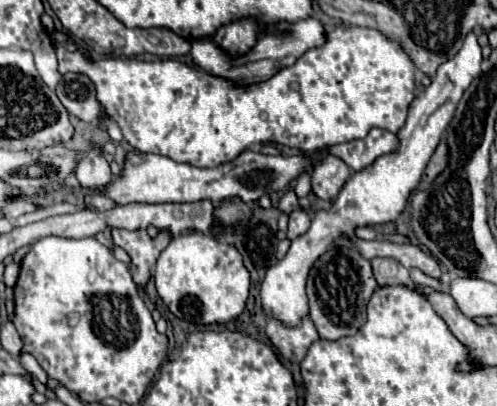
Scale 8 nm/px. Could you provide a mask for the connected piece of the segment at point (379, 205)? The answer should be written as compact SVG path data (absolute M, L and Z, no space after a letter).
M469 32L465 36L465 42L461 50L447 62L443 62L437 68L437 74L431 82L431 86L425 90L425 94L419 94L411 106L405 126L397 132L399 138L399 150L391 154L383 154L373 164L369 164L365 170L353 172L351 178L341 188L337 200L333 202L331 210L319 210L313 216L313 224L307 234L295 238L291 242L289 252L283 260L279 260L275 266L271 266L261 282L261 306L263 312L269 318L279 320L283 326L299 326L305 316L309 316L309 302L305 294L305 284L309 270L313 262L325 254L331 240L339 238L341 234L353 234L357 226L369 226L369 224L385 224L391 220L397 220L399 214L405 210L409 196L417 190L423 170L435 152L449 120L453 118L453 112L457 108L457 102L461 100L463 92L469 88L473 78L481 74L481 46L477 42L477 36Z

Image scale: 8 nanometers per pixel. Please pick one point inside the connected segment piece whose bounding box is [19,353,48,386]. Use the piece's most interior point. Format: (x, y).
(28, 361)

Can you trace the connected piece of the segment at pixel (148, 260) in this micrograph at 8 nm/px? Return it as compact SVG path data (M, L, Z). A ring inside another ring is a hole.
M111 228L111 238L117 246L121 246L131 258L131 276L139 286L145 286L151 278L151 268L157 262L159 252L171 242L173 234L167 230L159 230L155 238L147 234L147 230L121 230Z

